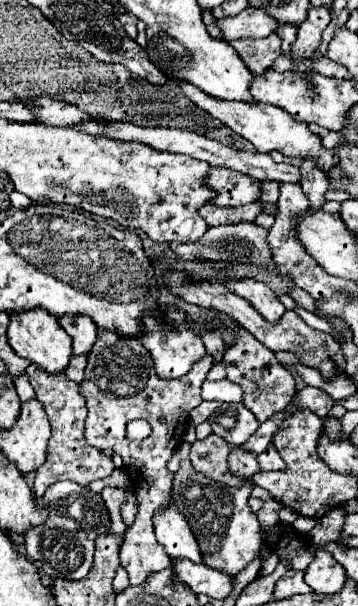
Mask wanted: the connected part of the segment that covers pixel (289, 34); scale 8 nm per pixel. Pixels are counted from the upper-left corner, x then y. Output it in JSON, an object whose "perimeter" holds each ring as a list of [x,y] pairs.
{"perimeter":[[[282,23],[276,29],[276,35],[282,39],[282,55],[286,55],[286,57],[290,57],[290,47],[296,39],[296,31],[298,31],[298,27],[294,27],[292,23]]]}

